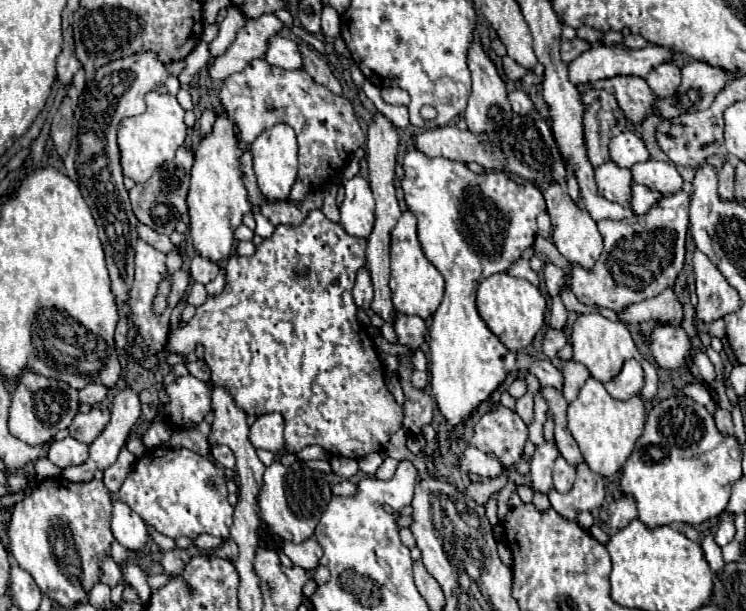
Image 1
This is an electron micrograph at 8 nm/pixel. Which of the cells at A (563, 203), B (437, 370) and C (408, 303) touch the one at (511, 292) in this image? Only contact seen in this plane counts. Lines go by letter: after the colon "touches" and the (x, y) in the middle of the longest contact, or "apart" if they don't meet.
A: apart
B: touches (486, 324)
C: apart

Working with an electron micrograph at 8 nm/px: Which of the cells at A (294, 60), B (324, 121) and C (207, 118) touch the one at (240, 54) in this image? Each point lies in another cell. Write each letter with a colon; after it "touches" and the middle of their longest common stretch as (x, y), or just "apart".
A: touches (268, 42)
B: touches (241, 71)
C: apart

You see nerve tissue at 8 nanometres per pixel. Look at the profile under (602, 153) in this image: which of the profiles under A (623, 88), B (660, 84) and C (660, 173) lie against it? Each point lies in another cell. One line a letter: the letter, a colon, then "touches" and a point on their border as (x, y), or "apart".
A: touches (616, 103)
B: apart
C: apart

